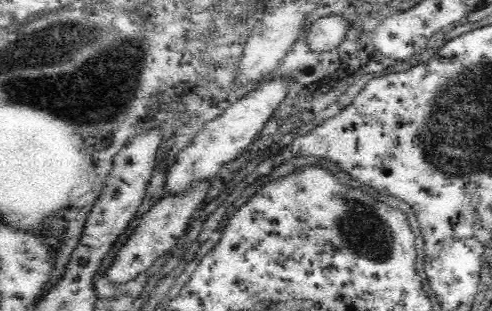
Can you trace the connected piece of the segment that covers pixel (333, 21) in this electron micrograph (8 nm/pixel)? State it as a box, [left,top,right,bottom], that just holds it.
[307,16,349,52]

